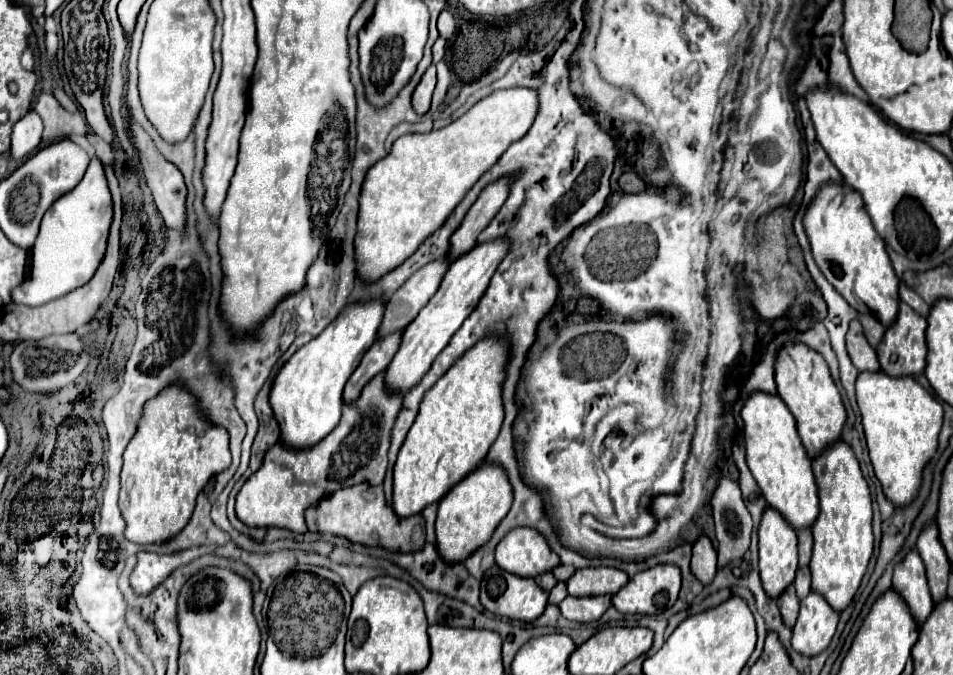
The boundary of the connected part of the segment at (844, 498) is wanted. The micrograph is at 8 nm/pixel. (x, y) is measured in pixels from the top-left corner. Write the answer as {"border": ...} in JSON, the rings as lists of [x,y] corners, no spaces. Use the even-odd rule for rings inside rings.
{"border":[[[836,441],[832,449],[826,449],[826,453],[822,453],[822,457],[814,457],[812,471],[816,477],[820,499],[820,513],[814,525],[810,527],[814,535],[814,549],[810,561],[812,589],[824,595],[824,599],[836,611],[842,611],[860,587],[868,561],[872,557],[874,535],[870,489],[862,477],[852,447],[844,441]]]}

